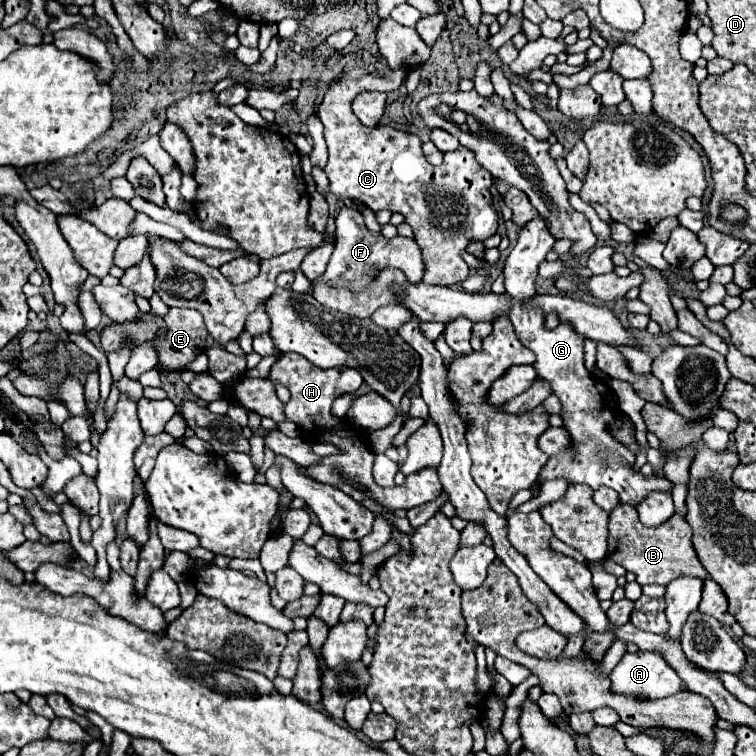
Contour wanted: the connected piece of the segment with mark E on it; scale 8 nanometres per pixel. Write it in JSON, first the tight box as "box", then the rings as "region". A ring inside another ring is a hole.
{"box":[101,308,207,372],"region":[[[171,308],[165,318],[155,318],[151,314],[143,314],[141,320],[129,324],[111,324],[101,334],[101,346],[105,352],[115,352],[121,344],[141,344],[141,342],[155,342],[159,352],[159,370],[163,372],[179,372],[187,362],[191,362],[199,352],[203,352],[203,344],[207,340],[207,328],[203,318],[197,310],[191,308]]]}

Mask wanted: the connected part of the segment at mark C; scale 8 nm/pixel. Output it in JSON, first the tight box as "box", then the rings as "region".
{"box":[319,66,499,286],"region":[[[357,66],[349,72],[339,72],[331,80],[319,104],[319,120],[325,126],[325,142],[329,148],[325,174],[337,198],[359,200],[373,212],[391,210],[403,214],[423,252],[427,266],[423,282],[439,286],[457,284],[469,276],[469,266],[459,252],[463,252],[471,240],[485,240],[497,232],[499,214],[489,190],[493,176],[465,146],[447,152],[439,166],[431,166],[423,156],[419,136],[391,126],[367,128],[351,110],[351,102],[361,90],[384,93],[397,90],[405,74],[407,70],[391,70],[381,76]]]}

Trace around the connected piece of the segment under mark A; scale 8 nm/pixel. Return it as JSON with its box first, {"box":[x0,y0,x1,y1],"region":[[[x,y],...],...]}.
{"box":[609,652,681,700],"region":[[[635,652],[635,654],[625,654],[621,662],[613,668],[611,672],[611,686],[609,690],[613,694],[637,698],[637,700],[655,700],[655,698],[665,698],[671,694],[677,694],[681,690],[681,678],[677,678],[675,670],[669,668],[665,658],[661,654],[653,652]]]}

